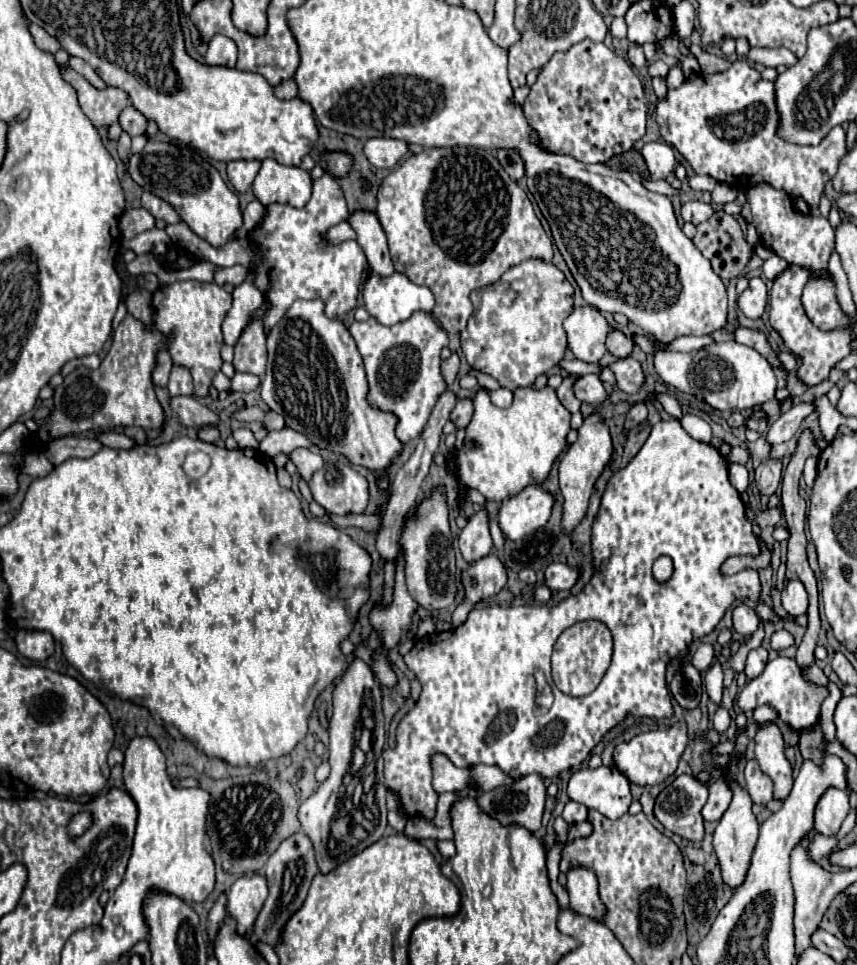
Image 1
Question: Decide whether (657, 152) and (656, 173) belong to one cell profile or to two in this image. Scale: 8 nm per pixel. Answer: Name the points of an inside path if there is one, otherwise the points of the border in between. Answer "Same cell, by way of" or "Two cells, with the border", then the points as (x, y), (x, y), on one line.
Same cell, by way of (661, 167)

